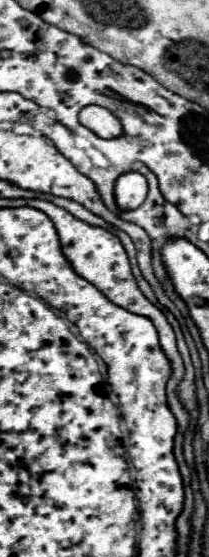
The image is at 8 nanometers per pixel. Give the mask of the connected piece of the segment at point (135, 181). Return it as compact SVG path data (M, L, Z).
M125 172L115 182L115 200L121 210L133 210L143 204L147 196L147 180L139 172Z

